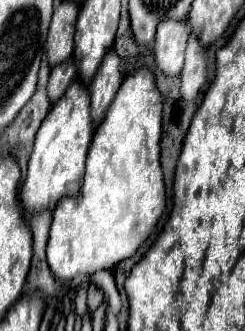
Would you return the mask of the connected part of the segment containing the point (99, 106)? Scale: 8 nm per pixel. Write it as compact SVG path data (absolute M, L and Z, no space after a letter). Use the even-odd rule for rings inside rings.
M110 50L104 58L104 62L100 64L92 84L90 84L90 98L92 98L92 122L98 126L104 116L108 106L112 104L116 92L120 90L122 84L122 72L120 72L120 60L118 54L114 50Z

